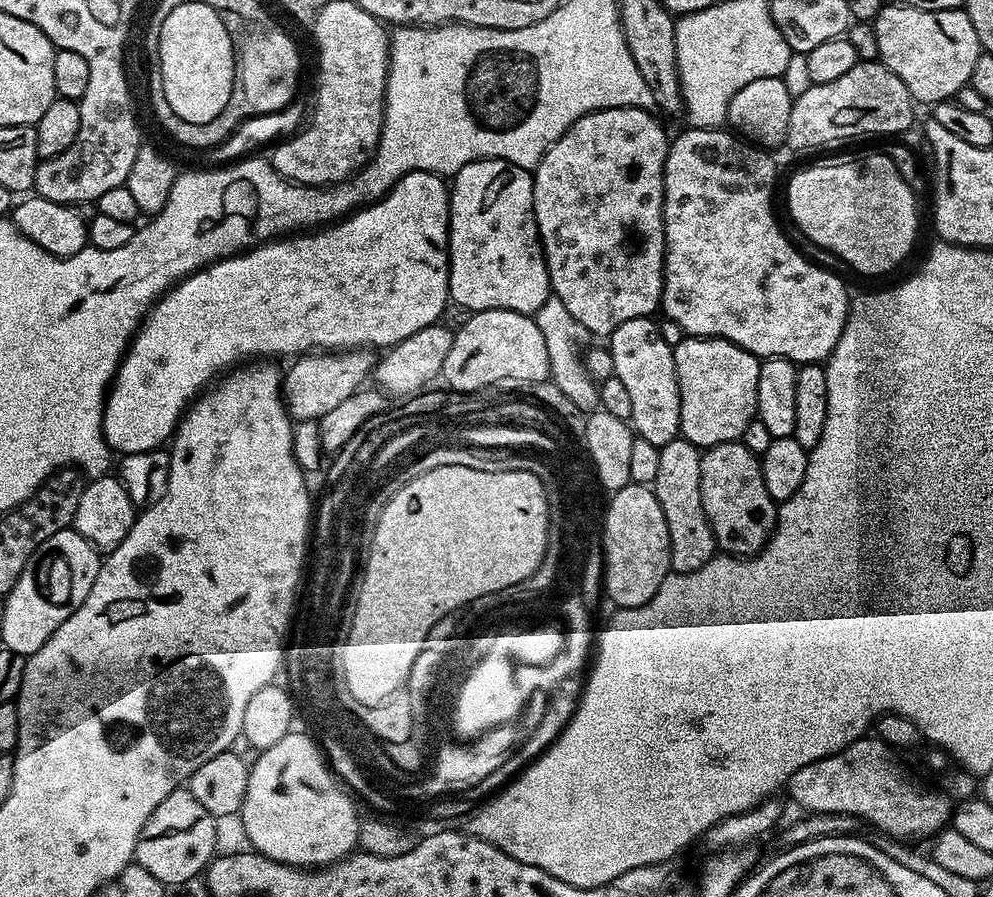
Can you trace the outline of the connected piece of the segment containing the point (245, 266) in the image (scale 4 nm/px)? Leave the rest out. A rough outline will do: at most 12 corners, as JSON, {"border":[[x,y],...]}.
{"border":[[445,177],[201,268],[104,402],[171,441],[241,362],[387,350],[449,307]]}

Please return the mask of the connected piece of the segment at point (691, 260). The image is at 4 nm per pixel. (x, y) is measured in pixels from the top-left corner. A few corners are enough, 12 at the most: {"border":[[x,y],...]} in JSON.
{"border":[[691,126],[664,167],[662,312],[827,361],[850,295],[772,213],[776,164]]}

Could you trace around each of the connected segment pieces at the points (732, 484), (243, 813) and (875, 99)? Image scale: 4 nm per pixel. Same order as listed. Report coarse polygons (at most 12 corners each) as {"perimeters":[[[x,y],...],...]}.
{"perimeters":[[[731,440],[701,455],[717,549],[754,556],[776,529],[760,458]],[[299,730],[248,769],[238,820],[295,868],[343,860],[360,820]],[[883,62],[809,83],[787,147],[904,132],[912,95]]]}

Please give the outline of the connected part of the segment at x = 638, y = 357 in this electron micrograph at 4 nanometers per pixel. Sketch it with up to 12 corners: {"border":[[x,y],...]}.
{"border":[[655,319],[607,337],[630,394],[633,433],[661,448],[680,436],[673,345]]}

